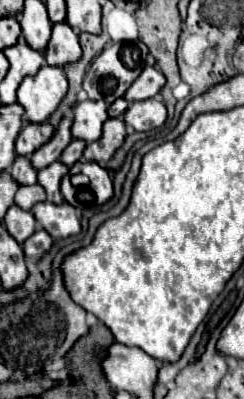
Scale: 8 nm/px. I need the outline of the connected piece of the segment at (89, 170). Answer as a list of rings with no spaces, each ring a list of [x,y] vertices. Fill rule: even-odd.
[[[80,162],[78,168],[80,168],[80,174],[90,178],[88,188],[90,188],[90,194],[94,196],[92,204],[100,206],[106,200],[110,200],[110,196],[112,196],[112,180],[110,180],[108,172],[104,168],[100,168],[96,162]]]

